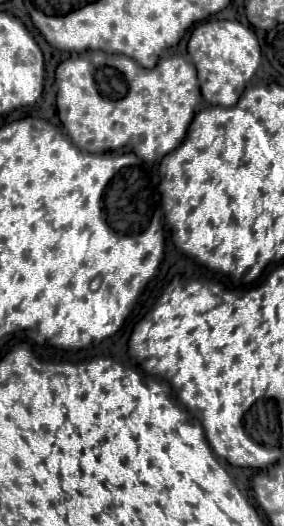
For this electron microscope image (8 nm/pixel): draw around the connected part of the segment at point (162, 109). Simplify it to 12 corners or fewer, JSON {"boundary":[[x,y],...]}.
{"boundary":[[86,51],[56,69],[58,117],[88,153],[150,163],[202,103],[178,54],[154,69]]}

